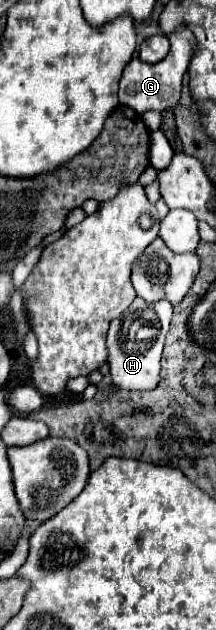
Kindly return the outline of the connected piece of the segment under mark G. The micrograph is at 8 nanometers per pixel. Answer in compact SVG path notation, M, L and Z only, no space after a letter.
M180 27L180 31L170 33L170 53L166 55L166 59L162 59L156 65L146 65L140 59L132 59L120 79L120 103L138 111L138 113L146 113L146 111L164 111L164 109L172 109L178 105L180 101L180 91L182 91L182 77L188 69L188 63L192 59L194 53L194 35L186 29Z

